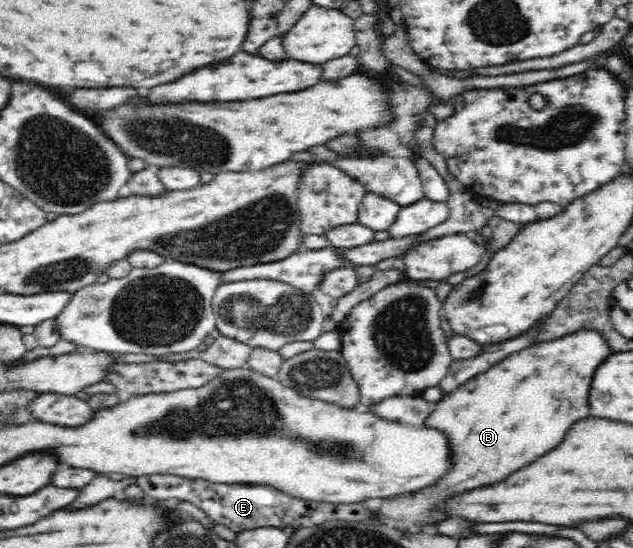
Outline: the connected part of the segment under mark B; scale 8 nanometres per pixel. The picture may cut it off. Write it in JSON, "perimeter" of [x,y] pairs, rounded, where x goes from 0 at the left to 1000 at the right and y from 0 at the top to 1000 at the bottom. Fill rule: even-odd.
{"perimeter":[[[913,602],[828,635],[717,708],[686,737],[686,752],[671,766],[673,777],[692,781],[711,799],[717,825],[714,858],[682,891],[607,912],[594,938],[626,949],[629,967],[645,967],[651,956],[679,960],[692,953],[686,938],[692,938],[695,927],[689,923],[701,909],[784,883],[878,818],[904,781],[904,770],[932,759],[926,734],[932,697],[942,672],[964,646],[970,642],[948,606]]]}

